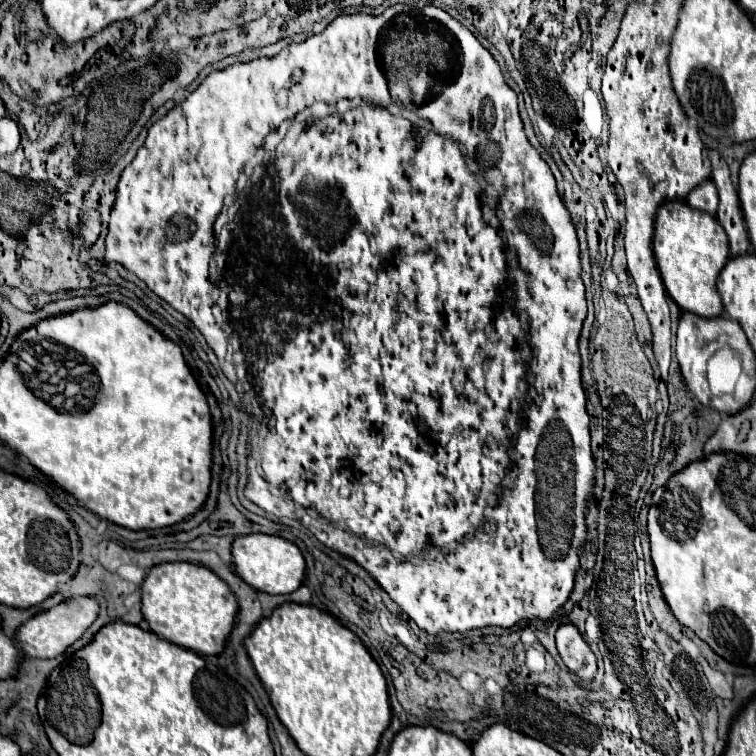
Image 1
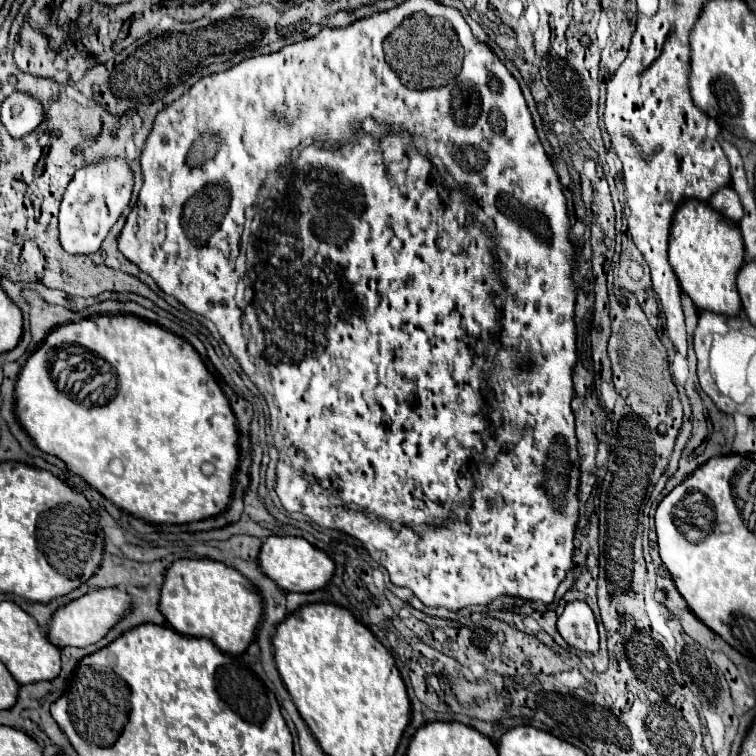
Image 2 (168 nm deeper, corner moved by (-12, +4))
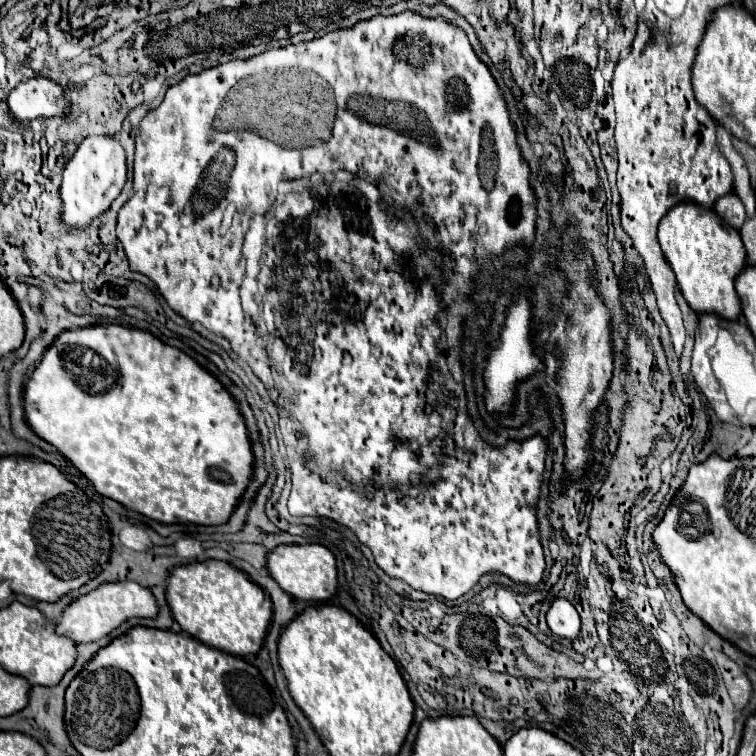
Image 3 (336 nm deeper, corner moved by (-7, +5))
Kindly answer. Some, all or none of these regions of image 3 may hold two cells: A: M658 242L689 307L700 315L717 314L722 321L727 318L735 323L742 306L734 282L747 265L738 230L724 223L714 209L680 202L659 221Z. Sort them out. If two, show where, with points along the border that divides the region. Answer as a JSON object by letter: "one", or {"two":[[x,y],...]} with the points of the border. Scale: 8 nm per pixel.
{"A":"one"}

